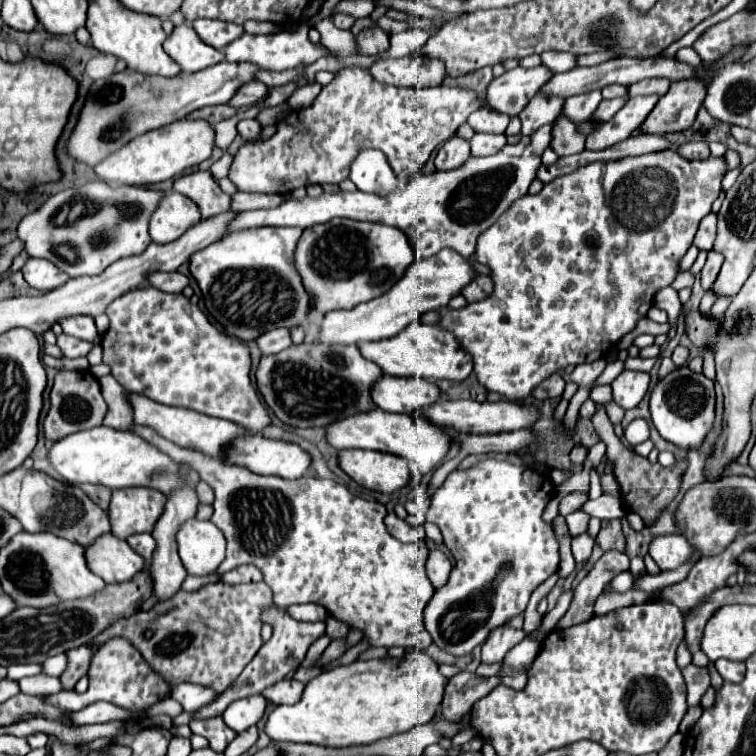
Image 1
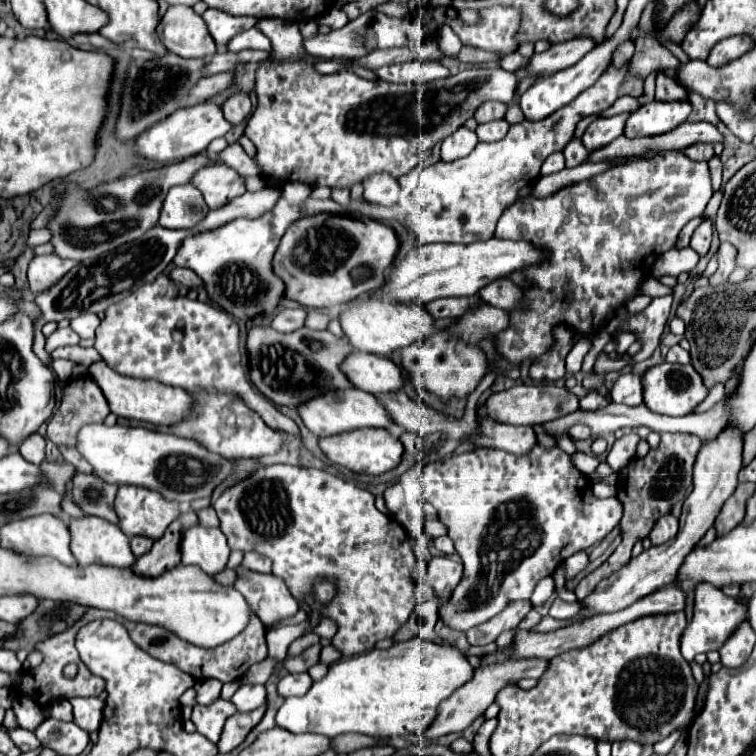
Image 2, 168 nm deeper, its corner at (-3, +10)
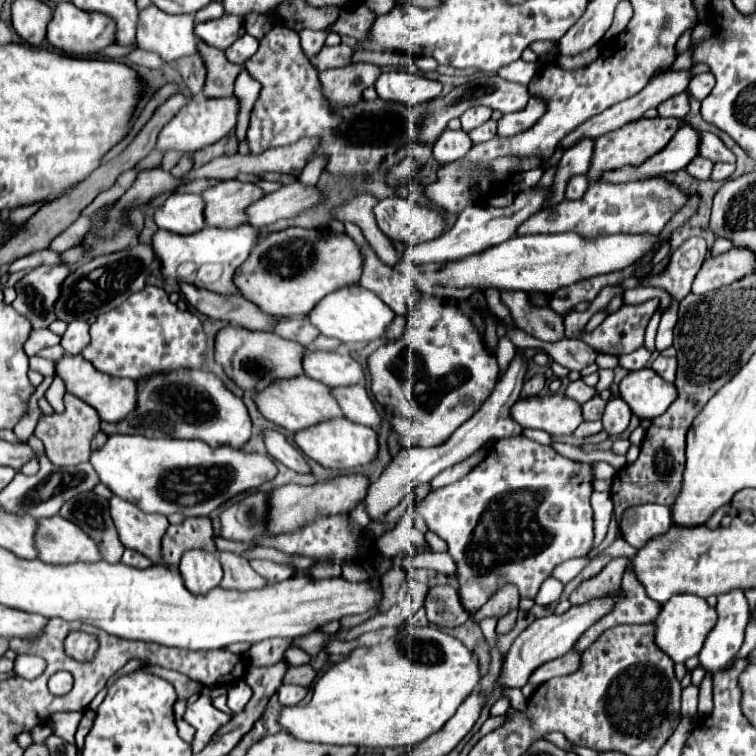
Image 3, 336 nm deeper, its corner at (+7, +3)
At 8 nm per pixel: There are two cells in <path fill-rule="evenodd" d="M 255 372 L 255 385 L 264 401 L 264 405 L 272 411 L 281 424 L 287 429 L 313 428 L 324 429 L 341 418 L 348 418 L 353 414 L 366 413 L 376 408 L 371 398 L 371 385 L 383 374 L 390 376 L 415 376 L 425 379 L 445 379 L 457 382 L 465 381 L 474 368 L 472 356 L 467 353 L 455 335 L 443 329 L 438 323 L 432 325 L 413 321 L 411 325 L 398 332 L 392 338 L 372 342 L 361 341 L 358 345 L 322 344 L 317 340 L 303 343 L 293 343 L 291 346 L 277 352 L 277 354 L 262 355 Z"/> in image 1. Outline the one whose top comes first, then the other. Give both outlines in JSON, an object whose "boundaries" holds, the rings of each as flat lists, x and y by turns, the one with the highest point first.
{"boundaries":[[[413,321,394,337,372,342,361,341,357,349,363,358,374,362,383,374,390,376,415,376,462,382,471,375,474,368,472,356,467,353,466,348,463,348,452,332,443,329,437,322,427,325,421,321]],[[317,340,303,343,293,343,291,346,277,352,277,354,262,355,255,372,255,385,264,401,264,405,272,411,281,424,287,429,313,428,324,429,341,418,348,418,353,414,366,413,376,408,371,398,371,385,383,376,379,366,367,361,357,349,357,345,322,344]]]}

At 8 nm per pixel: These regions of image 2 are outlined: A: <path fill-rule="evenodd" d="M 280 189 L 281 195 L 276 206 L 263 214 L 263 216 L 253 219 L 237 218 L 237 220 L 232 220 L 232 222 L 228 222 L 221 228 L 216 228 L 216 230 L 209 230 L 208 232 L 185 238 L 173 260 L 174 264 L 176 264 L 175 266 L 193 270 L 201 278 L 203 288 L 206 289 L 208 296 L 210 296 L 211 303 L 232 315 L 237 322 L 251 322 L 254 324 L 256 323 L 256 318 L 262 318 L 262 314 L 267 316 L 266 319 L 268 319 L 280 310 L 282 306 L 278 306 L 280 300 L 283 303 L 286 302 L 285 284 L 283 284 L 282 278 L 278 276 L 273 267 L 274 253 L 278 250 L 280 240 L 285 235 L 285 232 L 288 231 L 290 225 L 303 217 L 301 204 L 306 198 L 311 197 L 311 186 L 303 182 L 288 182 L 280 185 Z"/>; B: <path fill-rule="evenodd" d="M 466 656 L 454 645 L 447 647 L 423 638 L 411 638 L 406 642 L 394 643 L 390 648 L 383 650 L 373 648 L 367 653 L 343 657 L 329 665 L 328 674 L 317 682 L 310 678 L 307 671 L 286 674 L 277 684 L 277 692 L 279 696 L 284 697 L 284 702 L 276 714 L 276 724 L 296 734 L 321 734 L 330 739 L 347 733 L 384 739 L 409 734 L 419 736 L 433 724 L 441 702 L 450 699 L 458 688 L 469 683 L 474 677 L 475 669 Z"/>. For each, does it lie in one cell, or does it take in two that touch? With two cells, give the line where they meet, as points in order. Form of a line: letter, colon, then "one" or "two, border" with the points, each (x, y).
A: one
B: two, border (315, 681), (301, 695), (290, 695), (284, 698)

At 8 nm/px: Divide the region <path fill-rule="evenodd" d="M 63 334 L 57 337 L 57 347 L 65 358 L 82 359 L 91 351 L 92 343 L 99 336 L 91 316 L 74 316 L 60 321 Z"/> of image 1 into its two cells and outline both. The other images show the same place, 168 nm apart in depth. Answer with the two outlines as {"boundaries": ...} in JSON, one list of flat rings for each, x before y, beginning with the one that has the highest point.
{"boundaries":[[[91,316,64,318,63,321,60,321,60,325,64,334,78,338,78,340,93,343,95,338,99,336,99,331,97,331,95,321]],[[60,334,57,337,57,347,61,353,64,354,65,358,69,359,82,359,87,356,87,353,91,351,92,343,87,341,78,340,78,338,70,337,67,334]]]}

